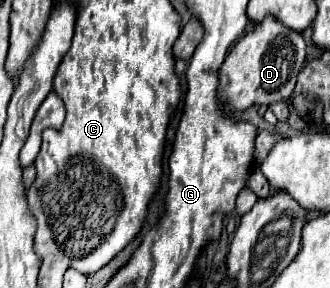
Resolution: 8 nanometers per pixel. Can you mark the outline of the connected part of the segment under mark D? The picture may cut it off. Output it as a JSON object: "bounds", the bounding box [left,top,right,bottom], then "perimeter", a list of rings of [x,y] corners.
{"bounds":[219,16,307,110],"perimeter":[[[265,16],[263,22],[253,24],[241,40],[231,48],[221,66],[219,96],[231,106],[231,110],[245,110],[253,104],[271,104],[287,100],[293,94],[299,72],[305,64],[307,44],[303,32],[295,32],[285,24],[279,24],[275,16]]]}

